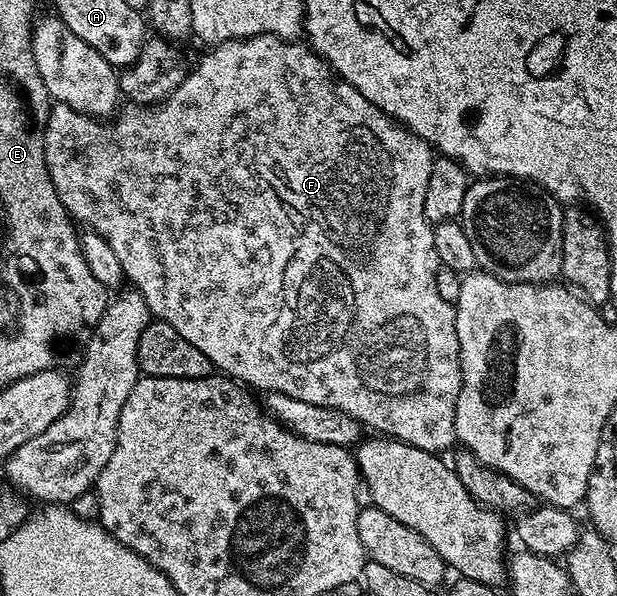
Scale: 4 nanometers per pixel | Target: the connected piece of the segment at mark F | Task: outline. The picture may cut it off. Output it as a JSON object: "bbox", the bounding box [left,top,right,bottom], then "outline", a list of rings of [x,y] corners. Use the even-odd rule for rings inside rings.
{"bbox":[44,35,462,454],"outline":[[[264,35],[222,42],[209,47],[206,52],[208,53],[197,62],[196,69],[194,66],[181,85],[164,100],[147,107],[128,106],[124,113],[121,111],[111,122],[105,122],[103,119],[94,116],[87,116],[78,110],[70,110],[70,106],[65,104],[53,103],[49,107],[48,121],[44,131],[46,166],[50,170],[50,178],[54,182],[54,190],[58,194],[62,206],[77,225],[97,232],[110,244],[118,262],[122,262],[122,270],[127,283],[140,292],[151,315],[157,320],[174,326],[174,330],[178,334],[182,334],[182,338],[186,338],[186,342],[198,346],[198,350],[202,350],[202,354],[206,354],[206,358],[210,358],[213,369],[219,370],[223,375],[247,386],[249,389],[261,388],[261,393],[264,394],[281,392],[290,398],[298,398],[298,402],[314,402],[314,406],[326,406],[334,410],[342,410],[342,414],[350,414],[350,418],[354,418],[365,429],[373,428],[376,431],[373,433],[379,434],[381,437],[401,440],[404,444],[418,446],[418,450],[437,454],[444,454],[444,451],[447,453],[456,440],[454,414],[462,386],[462,366],[460,365],[460,351],[458,350],[456,309],[453,304],[446,302],[446,298],[442,298],[442,294],[438,294],[436,272],[442,265],[434,250],[433,225],[428,223],[424,213],[426,182],[430,182],[434,149],[422,138],[418,138],[418,134],[414,134],[409,128],[405,128],[396,120],[391,120],[386,113],[378,110],[378,106],[374,106],[374,102],[362,98],[362,94],[353,84],[346,84],[339,79],[337,73],[328,67],[328,61],[316,55],[307,43],[280,40],[276,36]]]}

